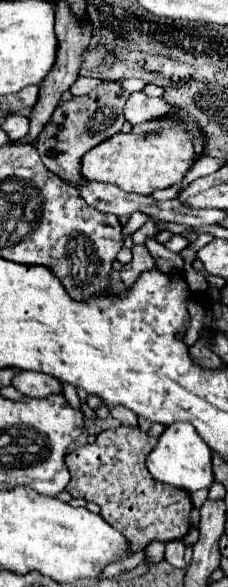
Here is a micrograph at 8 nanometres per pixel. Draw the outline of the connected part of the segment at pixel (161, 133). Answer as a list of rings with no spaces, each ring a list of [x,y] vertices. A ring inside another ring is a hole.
[[[179,113],[133,125],[129,133],[113,135],[83,157],[83,177],[89,181],[117,185],[127,193],[151,195],[157,189],[167,189],[179,183],[189,173],[199,159],[195,153],[195,137],[205,139],[205,133],[195,121]]]

